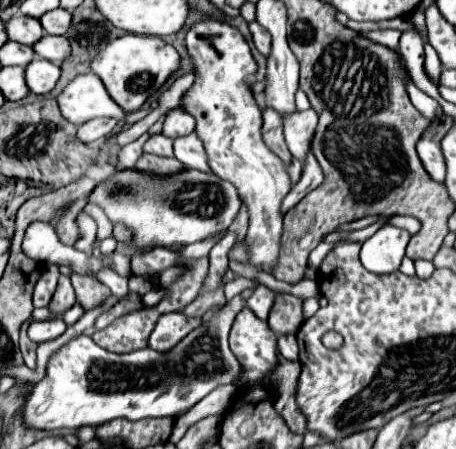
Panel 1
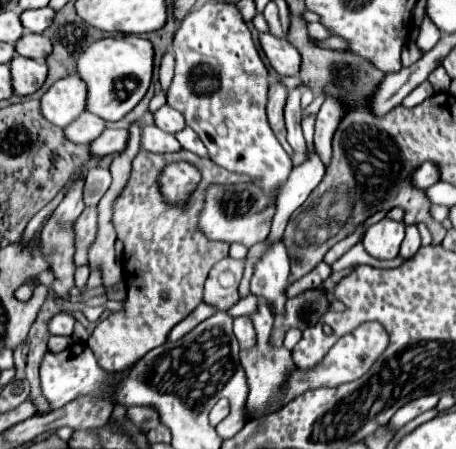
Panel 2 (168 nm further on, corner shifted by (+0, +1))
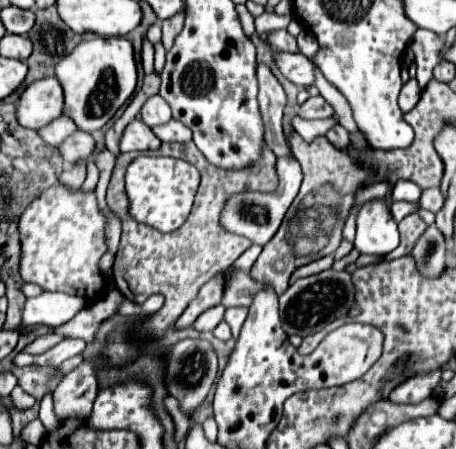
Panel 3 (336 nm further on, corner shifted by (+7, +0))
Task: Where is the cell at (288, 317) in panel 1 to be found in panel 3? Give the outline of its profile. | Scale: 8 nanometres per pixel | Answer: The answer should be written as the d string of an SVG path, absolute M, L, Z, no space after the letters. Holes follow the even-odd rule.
M333 255L323 257L323 259L317 259L317 261L313 261L313 263L307 263L305 267L299 267L299 271L295 271L295 277L297 277L297 279L301 279L301 277L317 275L317 273L321 273L321 271L329 269L331 265L333 265Z

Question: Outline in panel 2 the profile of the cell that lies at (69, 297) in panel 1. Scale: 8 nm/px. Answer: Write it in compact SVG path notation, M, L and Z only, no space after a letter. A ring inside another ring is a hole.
M78 182L76 186L70 188L66 198L60 202L60 206L54 210L54 214L50 216L50 220L42 228L44 248L48 248L44 252L50 254L48 256L48 260L52 262L50 270L56 276L52 290L62 298L68 298L70 290L76 286L74 284L74 268L76 266L72 266L72 254L74 254L72 222L84 210L82 186L84 184Z

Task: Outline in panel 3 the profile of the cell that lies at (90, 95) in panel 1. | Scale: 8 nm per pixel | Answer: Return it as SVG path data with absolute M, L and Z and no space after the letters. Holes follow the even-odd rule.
M55 77L33 81L17 101L17 123L27 129L41 129L63 113L63 91Z

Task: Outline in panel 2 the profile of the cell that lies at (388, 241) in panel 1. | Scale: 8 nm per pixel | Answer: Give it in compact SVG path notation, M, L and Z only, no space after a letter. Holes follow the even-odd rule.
M382 218L380 222L376 222L366 230L362 244L370 256L378 260L392 260L398 256L402 240L404 240L404 222Z

